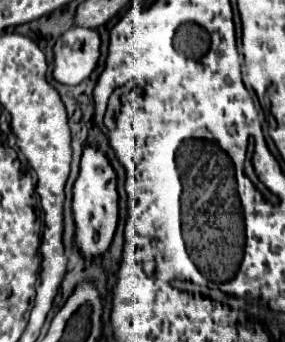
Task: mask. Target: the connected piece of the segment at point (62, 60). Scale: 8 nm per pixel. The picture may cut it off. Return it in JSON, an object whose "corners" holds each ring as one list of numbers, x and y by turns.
{"corners":[[72,27,54,45,52,77,62,85,78,85,96,67,100,35,94,29]]}

